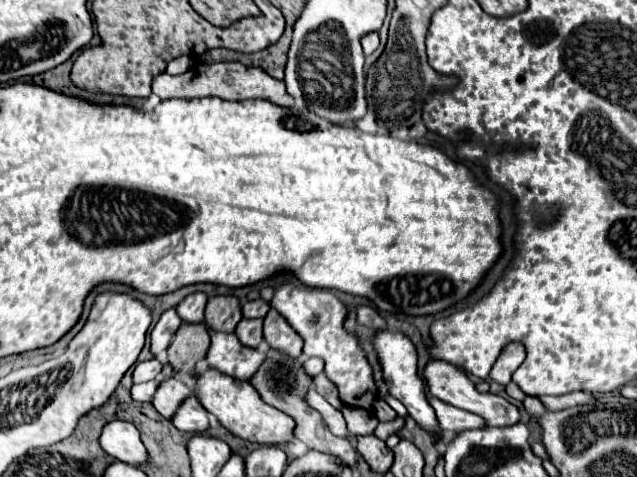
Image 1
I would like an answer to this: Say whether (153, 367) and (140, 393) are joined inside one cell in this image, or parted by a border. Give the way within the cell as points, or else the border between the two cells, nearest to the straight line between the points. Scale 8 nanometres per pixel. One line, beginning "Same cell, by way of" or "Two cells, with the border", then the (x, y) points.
Two cells, with the border (134, 384), (149, 382), (159, 377)

